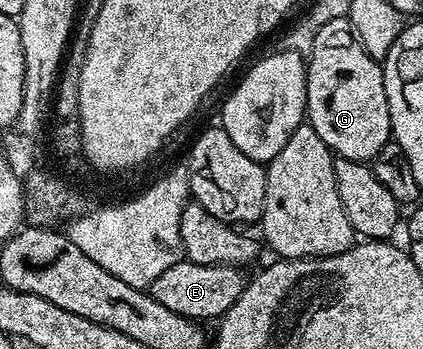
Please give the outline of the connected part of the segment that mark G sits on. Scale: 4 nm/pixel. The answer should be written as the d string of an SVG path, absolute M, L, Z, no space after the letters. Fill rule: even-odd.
M346 17L325 23L313 39L307 67L306 120L325 139L335 157L370 163L392 140L383 66L361 47Z

